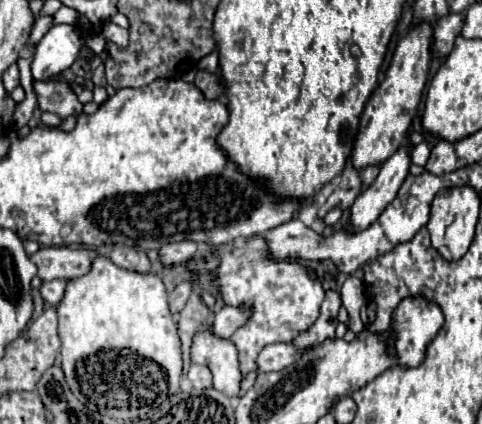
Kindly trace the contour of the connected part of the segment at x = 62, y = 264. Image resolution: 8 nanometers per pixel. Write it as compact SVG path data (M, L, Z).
M68 246L56 248L40 248L36 254L30 256L30 260L38 266L38 278L42 282L48 280L72 280L78 276L84 276L90 270L90 262L94 260L96 252L90 250L74 250Z

